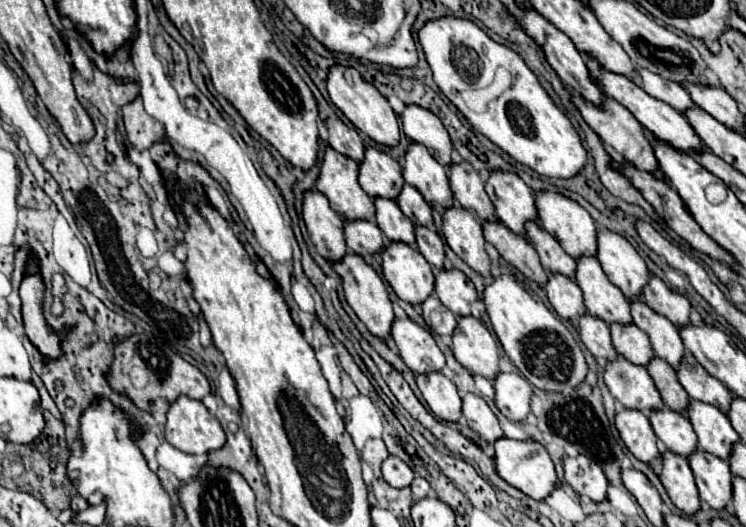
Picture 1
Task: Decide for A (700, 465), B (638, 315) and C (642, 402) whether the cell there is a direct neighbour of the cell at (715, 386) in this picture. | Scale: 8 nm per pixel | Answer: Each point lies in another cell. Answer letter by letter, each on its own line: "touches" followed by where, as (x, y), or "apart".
A: apart
B: touches (680, 361)
C: apart

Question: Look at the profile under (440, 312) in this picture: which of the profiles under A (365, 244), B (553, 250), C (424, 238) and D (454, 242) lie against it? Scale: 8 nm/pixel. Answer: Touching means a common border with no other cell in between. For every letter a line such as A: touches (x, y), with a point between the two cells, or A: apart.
A: apart
B: apart
C: apart
D: apart

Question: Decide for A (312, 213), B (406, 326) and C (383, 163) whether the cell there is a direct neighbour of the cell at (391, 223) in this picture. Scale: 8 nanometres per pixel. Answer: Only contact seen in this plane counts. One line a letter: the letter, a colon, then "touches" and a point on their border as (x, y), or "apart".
A: apart
B: apart
C: touches (384, 197)

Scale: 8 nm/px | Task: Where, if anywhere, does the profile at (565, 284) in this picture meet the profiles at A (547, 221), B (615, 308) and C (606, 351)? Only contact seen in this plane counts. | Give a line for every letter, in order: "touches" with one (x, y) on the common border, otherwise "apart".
A: apart
B: touches (582, 293)
C: touches (578, 315)

